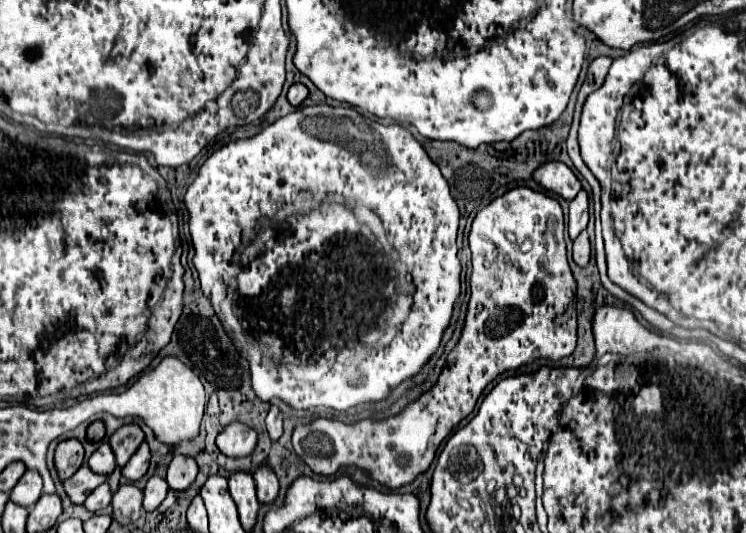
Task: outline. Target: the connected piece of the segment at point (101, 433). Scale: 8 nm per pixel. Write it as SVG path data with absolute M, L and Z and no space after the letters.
M96 420L88 426L88 440L100 442L100 440L104 440L104 436L106 436L106 426L102 420Z

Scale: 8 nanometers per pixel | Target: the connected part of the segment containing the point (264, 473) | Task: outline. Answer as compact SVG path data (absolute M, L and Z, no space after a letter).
M260 464L254 470L254 480L256 480L256 492L258 492L258 500L264 504L270 504L276 500L278 496L278 478L274 474L274 470L268 464Z

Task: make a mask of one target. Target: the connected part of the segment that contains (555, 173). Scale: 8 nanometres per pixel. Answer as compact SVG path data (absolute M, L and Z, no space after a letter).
M546 162L534 170L534 180L550 192L560 194L566 200L572 200L580 192L580 180L564 162Z

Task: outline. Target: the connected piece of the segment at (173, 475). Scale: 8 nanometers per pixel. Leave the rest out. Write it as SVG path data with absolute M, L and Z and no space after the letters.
M174 456L168 466L168 486L172 490L186 490L198 474L196 460L190 456Z

